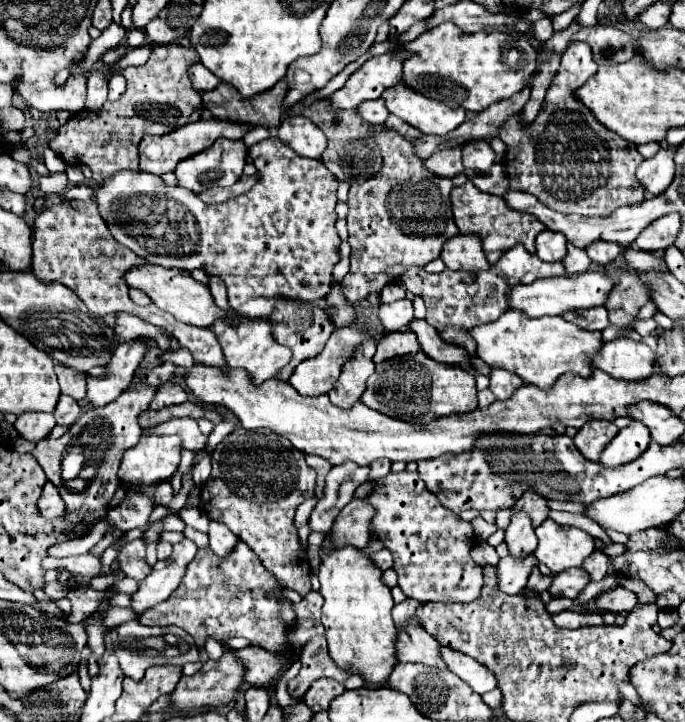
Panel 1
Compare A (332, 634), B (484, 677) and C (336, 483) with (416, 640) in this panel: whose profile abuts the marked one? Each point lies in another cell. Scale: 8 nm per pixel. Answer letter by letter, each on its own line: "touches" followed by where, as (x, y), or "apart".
A: touches (396, 648)
B: touches (441, 658)
C: apart

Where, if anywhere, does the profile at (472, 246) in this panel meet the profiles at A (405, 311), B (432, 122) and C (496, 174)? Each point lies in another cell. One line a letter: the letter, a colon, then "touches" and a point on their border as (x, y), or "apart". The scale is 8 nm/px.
A: apart
B: apart
C: apart

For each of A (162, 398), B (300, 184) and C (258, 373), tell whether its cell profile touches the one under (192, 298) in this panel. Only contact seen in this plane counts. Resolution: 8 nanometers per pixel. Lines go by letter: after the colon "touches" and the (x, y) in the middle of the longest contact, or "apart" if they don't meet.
A: apart
B: touches (166, 267)
C: touches (226, 320)

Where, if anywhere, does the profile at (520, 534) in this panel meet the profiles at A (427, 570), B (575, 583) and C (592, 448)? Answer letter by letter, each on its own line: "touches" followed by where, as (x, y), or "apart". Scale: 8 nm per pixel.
A: apart
B: apart
C: apart

